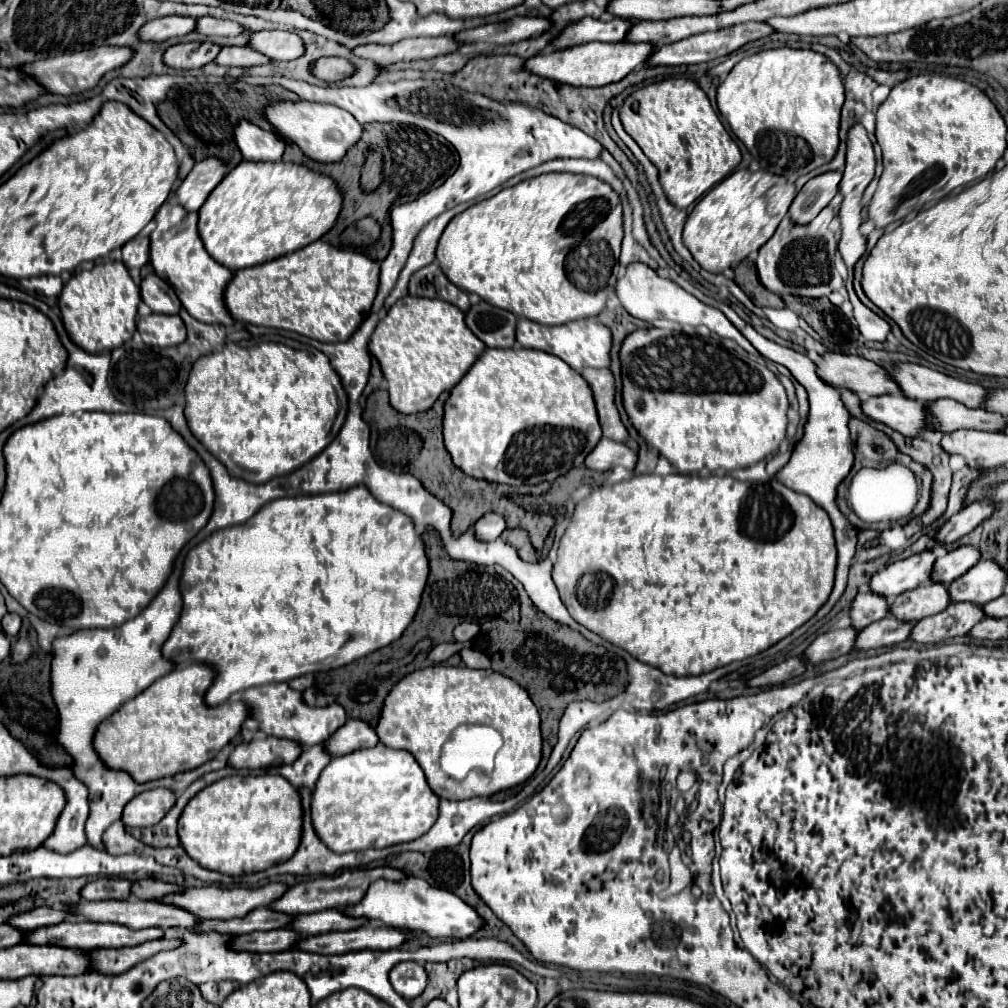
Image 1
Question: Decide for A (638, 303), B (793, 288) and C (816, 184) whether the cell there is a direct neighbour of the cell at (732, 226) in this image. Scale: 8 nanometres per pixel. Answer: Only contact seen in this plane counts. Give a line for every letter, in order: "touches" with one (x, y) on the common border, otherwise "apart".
A: apart
B: touches (774, 231)
C: touches (791, 203)

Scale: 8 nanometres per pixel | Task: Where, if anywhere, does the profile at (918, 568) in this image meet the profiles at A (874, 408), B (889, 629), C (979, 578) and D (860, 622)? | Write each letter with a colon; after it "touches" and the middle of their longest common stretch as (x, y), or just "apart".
A: apart
B: apart
C: apart
D: touches (877, 596)

